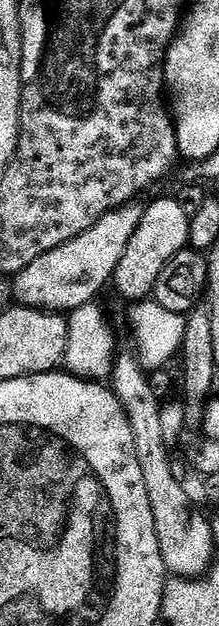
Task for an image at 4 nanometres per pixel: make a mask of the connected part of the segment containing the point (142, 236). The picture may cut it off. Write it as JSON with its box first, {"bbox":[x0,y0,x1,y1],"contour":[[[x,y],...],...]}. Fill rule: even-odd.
{"bbox":[113,198,191,302],"contour":[[[174,198],[155,200],[143,208],[143,217],[129,238],[129,246],[125,246],[125,254],[121,254],[121,262],[115,271],[113,288],[116,288],[130,302],[143,302],[155,291],[157,278],[161,278],[161,270],[175,257],[188,247],[189,226],[191,218],[181,210]]]}

